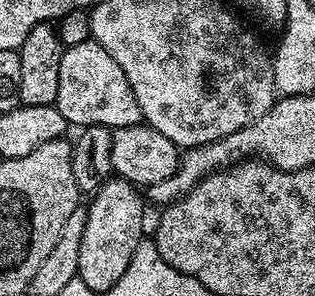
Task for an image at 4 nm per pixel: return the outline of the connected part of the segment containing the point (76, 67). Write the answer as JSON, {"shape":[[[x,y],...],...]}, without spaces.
{"shape":[[[94,40],[85,44],[73,44],[64,49],[61,56],[61,76],[57,76],[57,100],[55,107],[65,120],[75,128],[85,126],[137,126],[143,122],[143,113],[121,72],[121,64],[101,48]]]}

